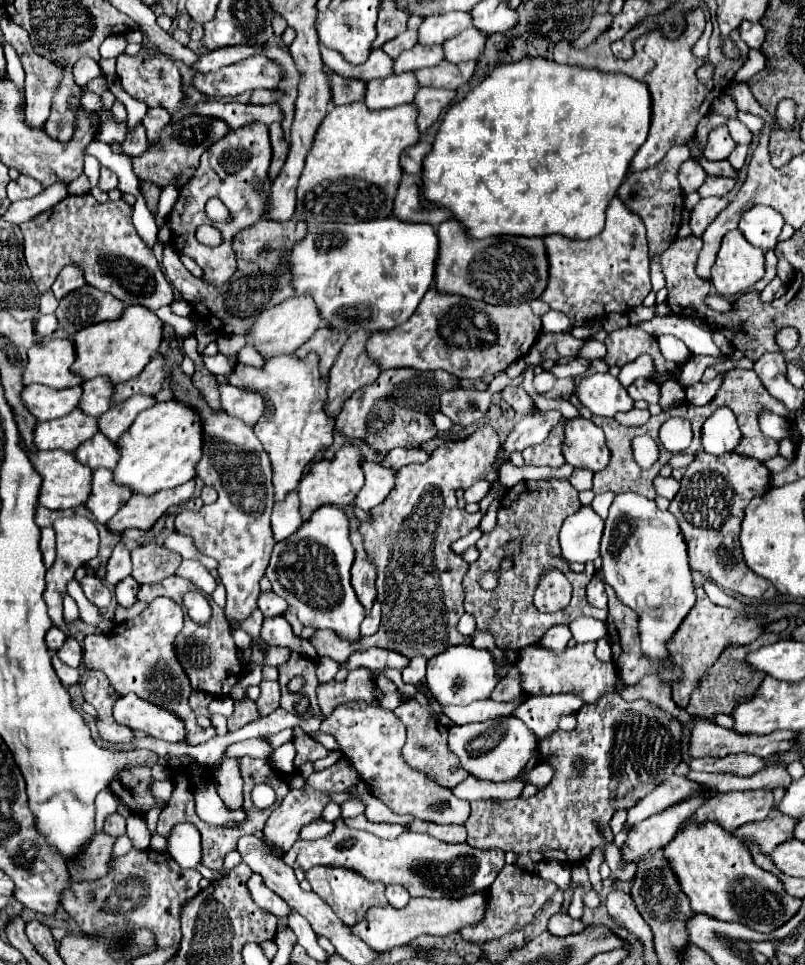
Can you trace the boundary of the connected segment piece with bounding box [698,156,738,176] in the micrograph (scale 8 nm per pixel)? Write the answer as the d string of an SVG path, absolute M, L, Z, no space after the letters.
M704 156L698 160L702 164L702 168L708 172L708 174L716 174L716 176L736 176L738 172L734 172L730 168L730 162L728 160L720 160L720 162L710 162L706 160Z

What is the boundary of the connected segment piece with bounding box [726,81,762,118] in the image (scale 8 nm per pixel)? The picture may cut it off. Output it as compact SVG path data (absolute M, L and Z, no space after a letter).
M733 81L728 86L726 92L734 98L738 110L748 110L748 112L752 112L752 114L756 114L756 116L762 118L762 106L756 102L756 98L752 96L752 92L750 92L750 88L746 82L740 84L740 82Z

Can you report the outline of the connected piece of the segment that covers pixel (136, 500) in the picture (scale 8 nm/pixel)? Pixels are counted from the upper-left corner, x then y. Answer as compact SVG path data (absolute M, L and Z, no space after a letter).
M194 480L174 490L158 492L158 496L132 496L124 504L124 508L120 508L118 514L110 520L110 524L106 524L106 528L114 534L122 534L126 528L148 530L168 508L190 500L192 492L194 492Z

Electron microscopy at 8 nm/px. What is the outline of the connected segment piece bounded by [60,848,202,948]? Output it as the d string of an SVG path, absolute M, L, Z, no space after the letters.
M132 848L122 858L116 858L110 862L110 870L104 878L98 878L92 882L78 882L78 884L72 884L70 888L66 888L62 892L60 904L70 914L70 918L74 918L74 922L80 926L80 930L84 930L86 934L94 934L112 924L124 926L124 928L148 926L158 936L158 948L178 946L180 936L182 936L180 934L180 912L182 912L182 906L200 892L200 886L198 886L200 878L202 876L196 870L180 868L168 854L158 854L154 850L140 852L140 850Z

